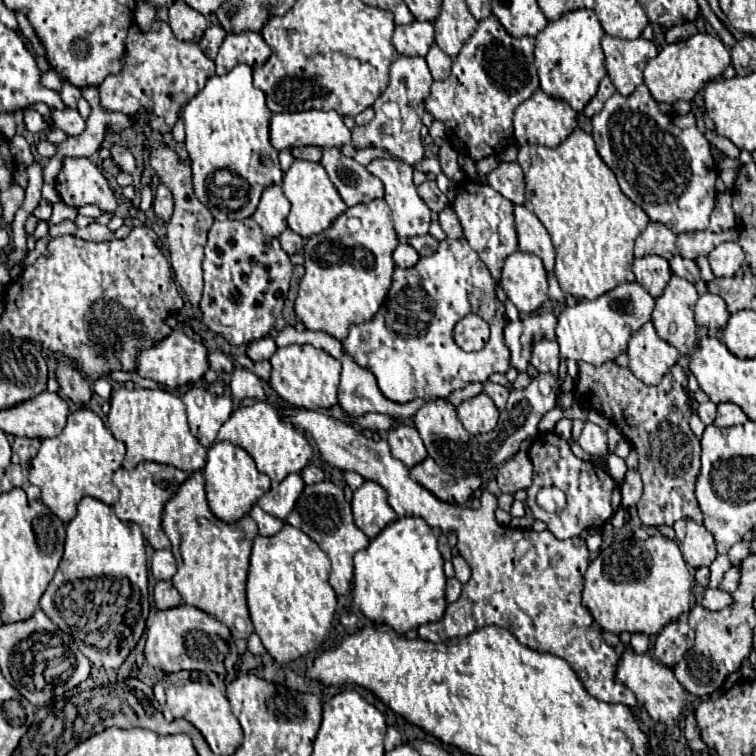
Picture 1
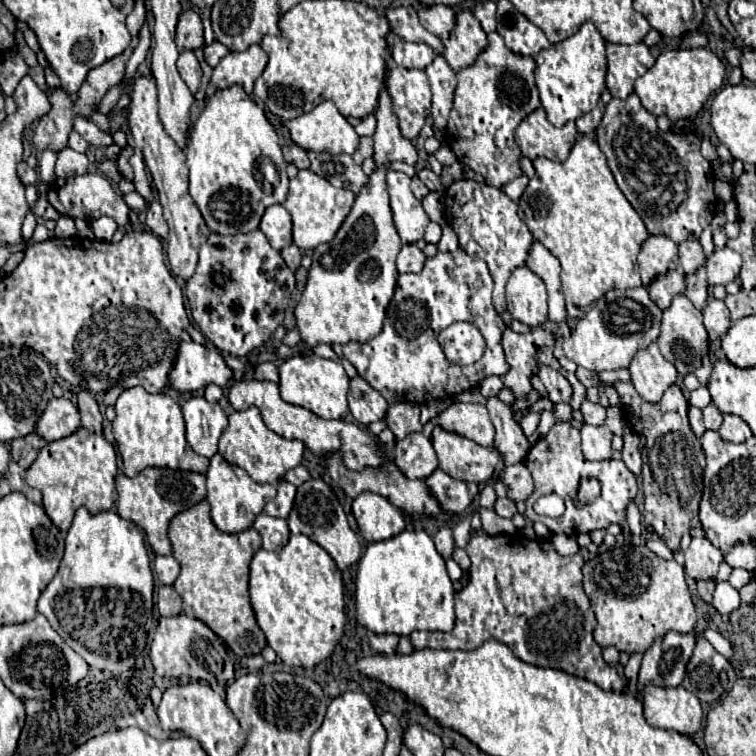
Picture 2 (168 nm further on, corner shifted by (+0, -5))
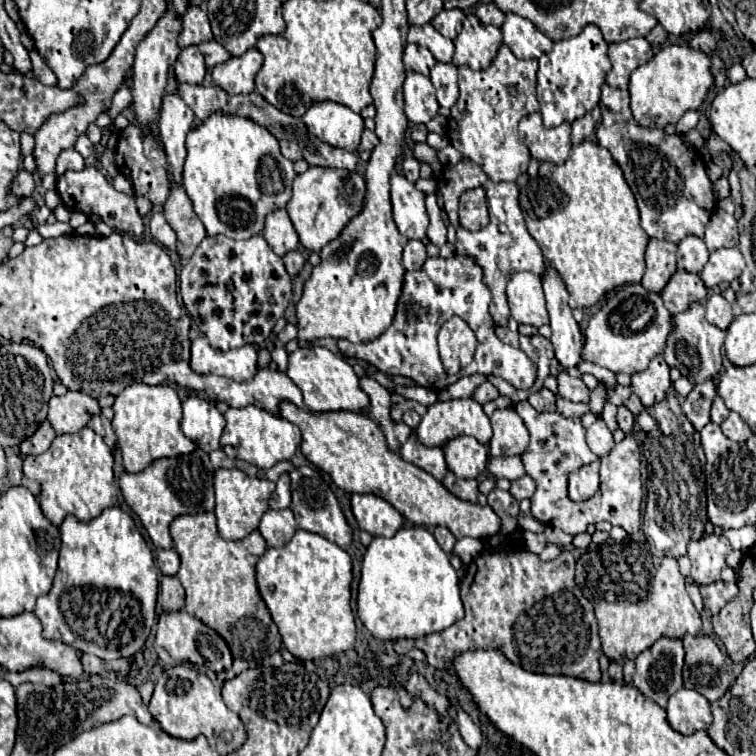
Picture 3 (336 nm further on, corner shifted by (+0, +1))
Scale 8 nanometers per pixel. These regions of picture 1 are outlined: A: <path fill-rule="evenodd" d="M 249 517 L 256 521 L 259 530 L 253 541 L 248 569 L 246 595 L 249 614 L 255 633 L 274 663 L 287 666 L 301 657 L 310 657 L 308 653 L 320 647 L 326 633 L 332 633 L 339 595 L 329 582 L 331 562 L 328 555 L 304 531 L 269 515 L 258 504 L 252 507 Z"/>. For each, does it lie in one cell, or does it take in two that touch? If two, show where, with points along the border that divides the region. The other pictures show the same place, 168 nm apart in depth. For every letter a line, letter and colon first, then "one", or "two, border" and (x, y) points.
A: two, border (285, 523), (270, 536), (258, 534)

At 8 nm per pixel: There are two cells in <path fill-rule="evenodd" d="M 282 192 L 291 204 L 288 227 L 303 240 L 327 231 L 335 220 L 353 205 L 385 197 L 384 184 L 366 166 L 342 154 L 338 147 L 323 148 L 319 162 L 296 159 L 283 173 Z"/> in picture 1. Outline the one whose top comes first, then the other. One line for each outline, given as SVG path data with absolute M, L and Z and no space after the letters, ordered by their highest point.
M338 147L323 148L319 162L349 208L385 197L380 179L353 157L342 154Z
M294 160L290 169L283 173L281 188L291 204L291 211L287 218L288 227L303 237L303 240L327 231L335 223L335 220L349 208L320 162Z

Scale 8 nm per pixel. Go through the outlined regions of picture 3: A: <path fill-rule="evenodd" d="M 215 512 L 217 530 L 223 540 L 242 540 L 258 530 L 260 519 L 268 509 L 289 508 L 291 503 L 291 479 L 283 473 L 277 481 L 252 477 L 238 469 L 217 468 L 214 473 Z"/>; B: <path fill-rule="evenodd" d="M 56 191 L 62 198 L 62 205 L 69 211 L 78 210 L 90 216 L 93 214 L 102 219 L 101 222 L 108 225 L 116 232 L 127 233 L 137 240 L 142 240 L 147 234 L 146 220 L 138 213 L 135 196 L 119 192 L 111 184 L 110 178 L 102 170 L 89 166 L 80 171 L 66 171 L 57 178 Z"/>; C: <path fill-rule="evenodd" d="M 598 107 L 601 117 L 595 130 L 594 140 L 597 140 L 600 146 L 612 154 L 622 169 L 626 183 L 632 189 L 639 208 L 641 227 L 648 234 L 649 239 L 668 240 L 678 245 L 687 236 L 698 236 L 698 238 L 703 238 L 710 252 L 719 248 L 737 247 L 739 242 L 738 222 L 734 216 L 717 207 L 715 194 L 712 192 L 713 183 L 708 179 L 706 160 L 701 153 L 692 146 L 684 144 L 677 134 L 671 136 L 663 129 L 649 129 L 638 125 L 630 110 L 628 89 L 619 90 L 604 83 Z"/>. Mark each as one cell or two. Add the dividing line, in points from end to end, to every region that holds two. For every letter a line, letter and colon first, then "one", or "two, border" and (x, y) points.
A: two, border (275, 481), (275, 487), (268, 501), (269, 508)
B: one
C: two, border (717, 207), (710, 215), (704, 228), (703, 237)

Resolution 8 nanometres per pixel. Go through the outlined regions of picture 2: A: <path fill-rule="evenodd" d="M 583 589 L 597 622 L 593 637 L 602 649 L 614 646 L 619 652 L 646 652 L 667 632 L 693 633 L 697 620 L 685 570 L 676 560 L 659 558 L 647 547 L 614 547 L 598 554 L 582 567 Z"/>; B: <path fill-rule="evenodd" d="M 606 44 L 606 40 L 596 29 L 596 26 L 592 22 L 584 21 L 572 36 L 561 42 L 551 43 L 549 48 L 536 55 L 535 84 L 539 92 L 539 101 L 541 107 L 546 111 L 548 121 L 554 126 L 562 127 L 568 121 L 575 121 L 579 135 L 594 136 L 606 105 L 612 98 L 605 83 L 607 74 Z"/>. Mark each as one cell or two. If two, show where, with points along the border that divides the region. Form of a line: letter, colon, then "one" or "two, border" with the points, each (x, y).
A: one
B: two, border (606, 89), (599, 96), (595, 106), (575, 121)

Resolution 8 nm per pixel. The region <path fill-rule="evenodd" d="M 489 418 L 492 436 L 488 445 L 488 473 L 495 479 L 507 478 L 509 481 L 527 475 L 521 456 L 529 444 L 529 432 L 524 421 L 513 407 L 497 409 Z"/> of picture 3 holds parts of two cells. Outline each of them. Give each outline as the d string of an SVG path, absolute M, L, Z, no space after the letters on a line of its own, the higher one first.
M513 407L497 409L489 418L492 426L488 445L490 458L522 455L527 450L529 432Z
M521 454L511 457L490 458L487 471L494 475L495 479L507 478L509 481L518 480L518 478L527 475Z

